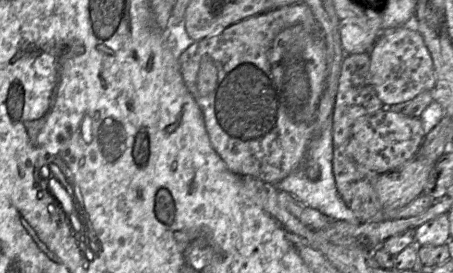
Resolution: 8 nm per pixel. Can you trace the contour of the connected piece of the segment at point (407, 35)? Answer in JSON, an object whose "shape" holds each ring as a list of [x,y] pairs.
{"shape":[[[416,17],[412,24],[403,24],[383,31],[370,52],[370,80],[385,108],[401,112],[405,103],[435,86],[435,70],[432,57],[422,35],[416,29]]]}

